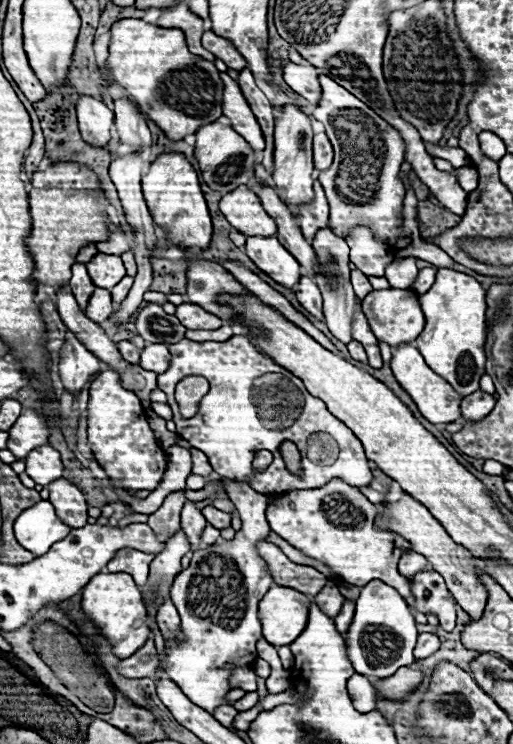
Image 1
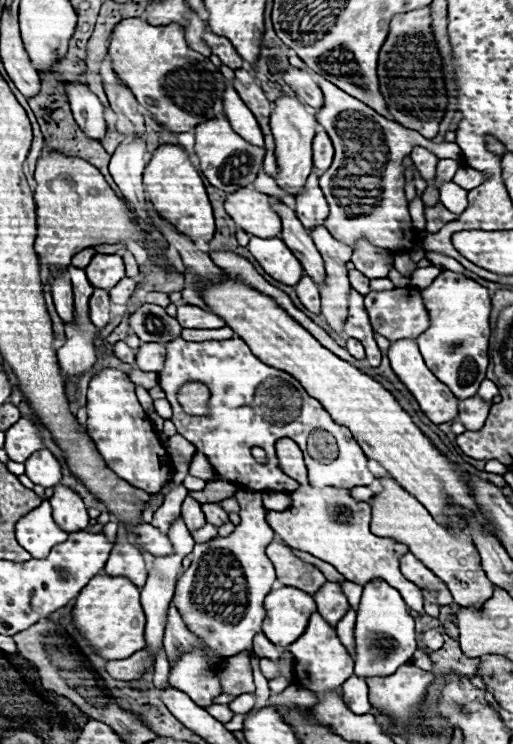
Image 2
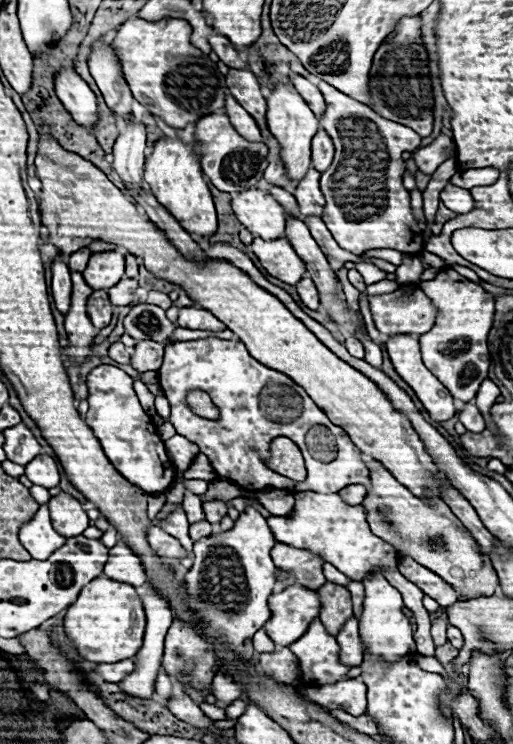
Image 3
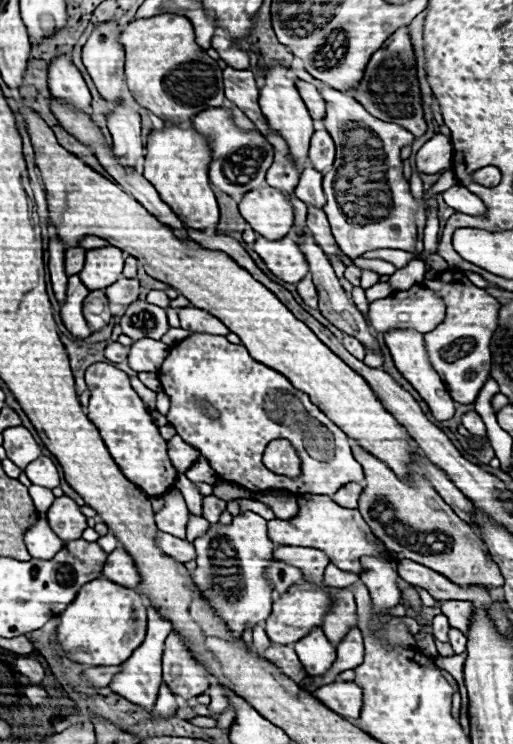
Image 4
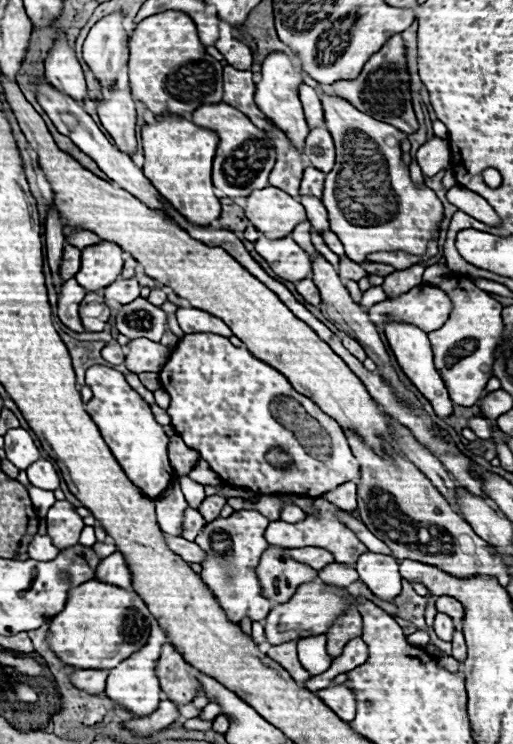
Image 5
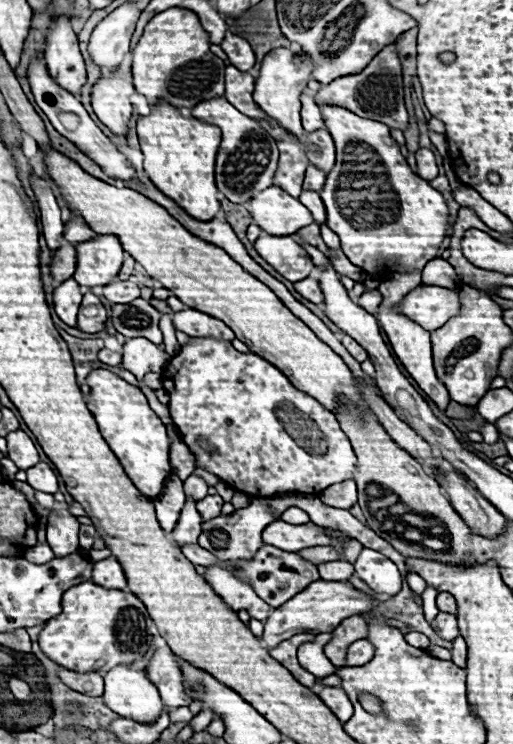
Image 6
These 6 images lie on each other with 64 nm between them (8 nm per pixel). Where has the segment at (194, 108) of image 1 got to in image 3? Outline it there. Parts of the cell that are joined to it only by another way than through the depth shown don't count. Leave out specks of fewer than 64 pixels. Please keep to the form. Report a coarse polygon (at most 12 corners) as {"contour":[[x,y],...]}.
{"contour":[[132,18],[112,42],[132,96],[174,128],[222,108],[186,20]]}

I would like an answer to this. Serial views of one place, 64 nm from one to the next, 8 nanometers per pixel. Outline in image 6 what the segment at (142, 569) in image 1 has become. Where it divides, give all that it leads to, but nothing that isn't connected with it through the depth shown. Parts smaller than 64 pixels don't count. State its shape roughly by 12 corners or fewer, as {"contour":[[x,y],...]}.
{"contour":[[116,558],[94,562],[92,582],[126,590]]}

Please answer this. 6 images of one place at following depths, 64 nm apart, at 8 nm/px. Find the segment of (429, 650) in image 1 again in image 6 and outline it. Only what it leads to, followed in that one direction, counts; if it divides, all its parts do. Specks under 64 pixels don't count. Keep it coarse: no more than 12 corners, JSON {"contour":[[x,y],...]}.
{"contour":[[440,612],[436,624],[448,642],[460,636],[456,616]]}

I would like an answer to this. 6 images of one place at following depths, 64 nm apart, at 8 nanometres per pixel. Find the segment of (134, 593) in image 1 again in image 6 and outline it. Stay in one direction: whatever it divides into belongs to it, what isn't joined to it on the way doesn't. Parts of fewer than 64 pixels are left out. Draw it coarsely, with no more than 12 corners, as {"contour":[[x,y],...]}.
{"contour":[[94,582],[44,622],[42,652],[72,672],[140,660],[144,604]]}

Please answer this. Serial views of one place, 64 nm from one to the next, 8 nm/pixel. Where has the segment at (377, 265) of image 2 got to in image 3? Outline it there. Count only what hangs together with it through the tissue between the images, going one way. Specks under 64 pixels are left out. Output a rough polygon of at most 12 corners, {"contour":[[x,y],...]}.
{"contour":[[364,262],[356,264],[356,270],[362,274],[364,284],[374,284],[386,278],[386,272]]}

